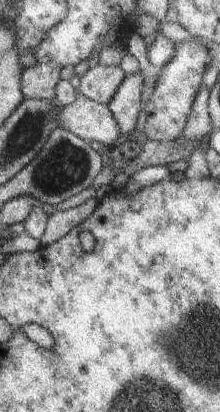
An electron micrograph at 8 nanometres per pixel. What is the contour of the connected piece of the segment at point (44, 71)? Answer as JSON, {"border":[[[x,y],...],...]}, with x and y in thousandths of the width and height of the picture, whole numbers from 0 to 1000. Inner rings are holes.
{"border":[[[232,146],[214,155],[105,167],[91,216],[114,240],[250,243],[255,209],[277,194],[277,160]]]}

